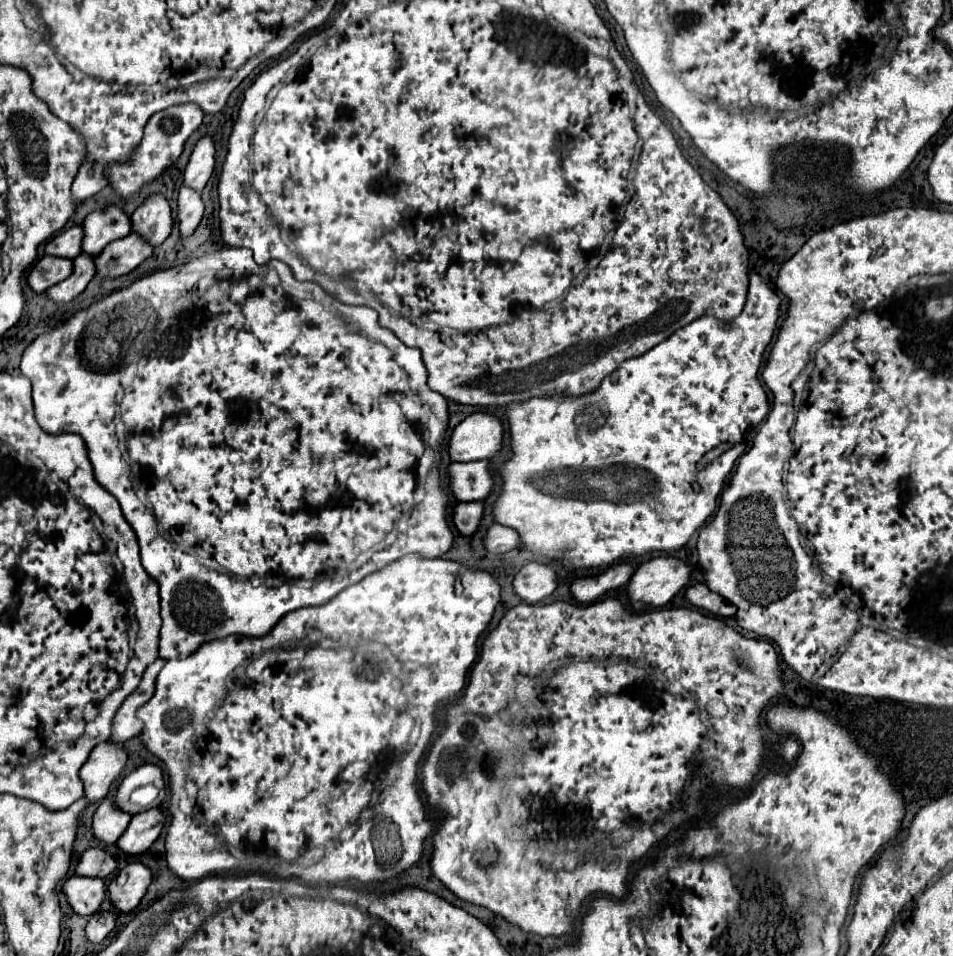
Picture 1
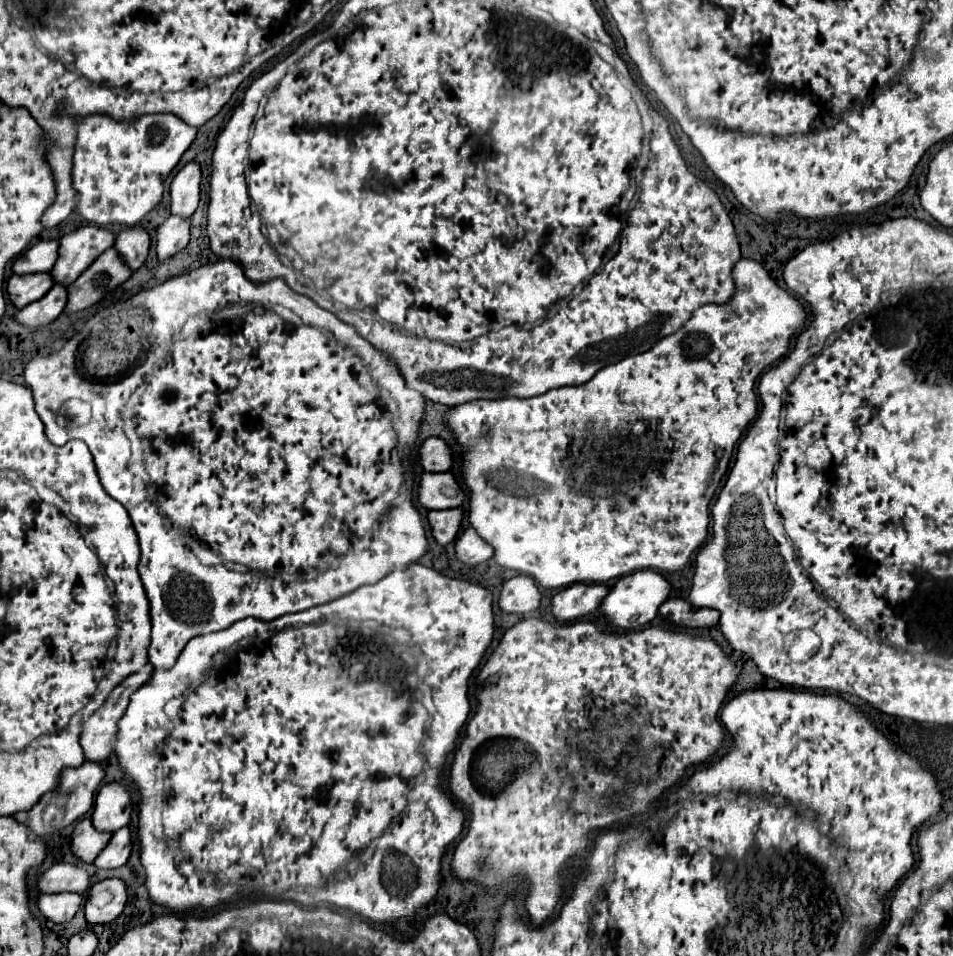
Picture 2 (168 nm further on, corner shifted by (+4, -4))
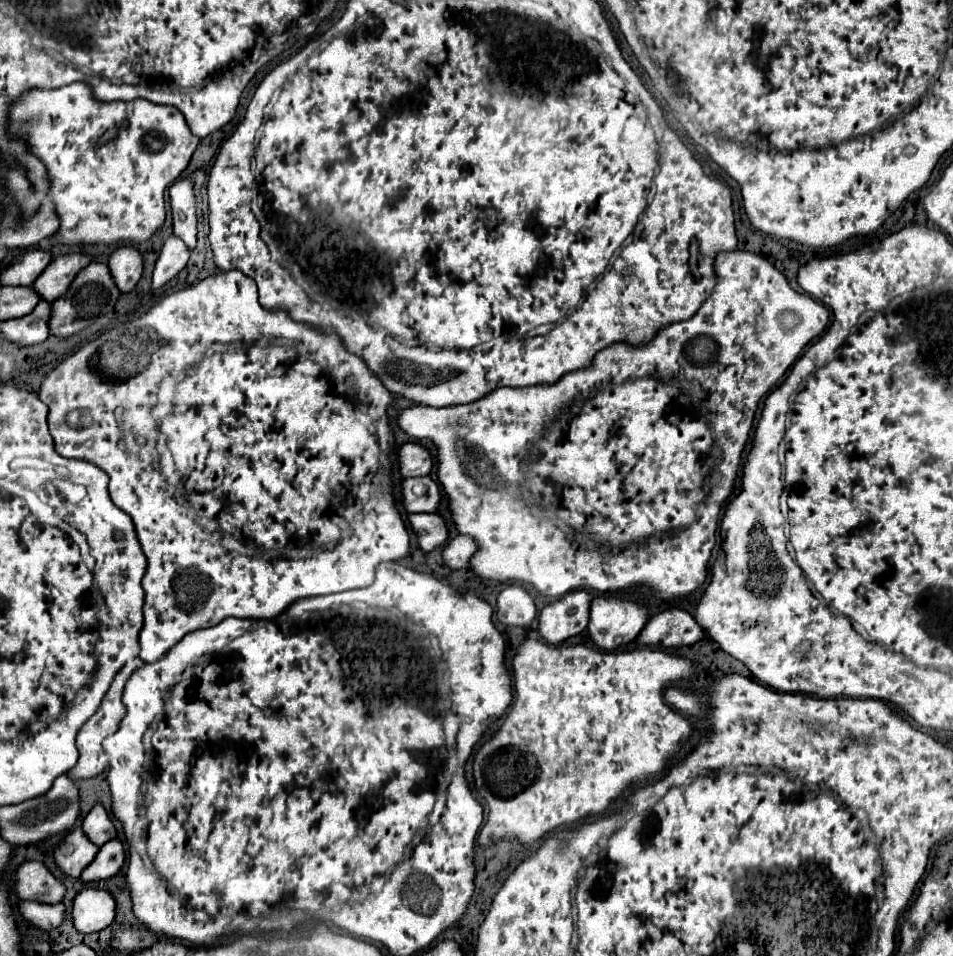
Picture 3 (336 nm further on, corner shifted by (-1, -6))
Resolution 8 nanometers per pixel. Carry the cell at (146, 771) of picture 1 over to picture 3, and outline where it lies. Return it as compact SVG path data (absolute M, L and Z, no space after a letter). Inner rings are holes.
M96 804L90 810L90 814L82 822L82 828L90 836L90 840L96 842L98 846L102 846L108 840L116 838L116 828L114 828L112 816L106 812L106 808L102 804Z

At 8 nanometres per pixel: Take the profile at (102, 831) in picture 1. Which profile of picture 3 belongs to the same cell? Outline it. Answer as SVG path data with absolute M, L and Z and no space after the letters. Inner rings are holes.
M74 828L66 834L64 842L54 850L54 858L64 874L78 878L84 872L84 868L96 858L98 850L100 848L90 842L82 828Z

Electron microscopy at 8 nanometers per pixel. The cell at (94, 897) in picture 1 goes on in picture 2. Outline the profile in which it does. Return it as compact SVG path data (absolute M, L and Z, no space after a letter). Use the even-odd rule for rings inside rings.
M39 894L37 906L51 922L67 922L75 916L83 898L79 894Z

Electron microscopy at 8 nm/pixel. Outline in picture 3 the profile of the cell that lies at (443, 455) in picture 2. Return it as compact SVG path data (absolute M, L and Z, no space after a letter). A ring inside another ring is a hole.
M406 442L400 452L400 472L404 478L408 476L426 476L432 470L432 454L426 446L418 442Z

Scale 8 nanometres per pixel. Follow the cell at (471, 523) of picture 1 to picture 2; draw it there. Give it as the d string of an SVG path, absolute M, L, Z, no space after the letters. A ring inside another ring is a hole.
M461 508L431 510L431 512L427 514L427 520L429 520L431 534L433 534L435 542L441 544L441 546L453 542L455 536L457 536L457 532L459 532L461 518L463 518L463 510L461 510Z

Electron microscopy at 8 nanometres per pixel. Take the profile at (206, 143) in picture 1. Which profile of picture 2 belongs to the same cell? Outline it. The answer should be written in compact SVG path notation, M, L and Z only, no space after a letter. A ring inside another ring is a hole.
M197 162L185 164L171 182L171 214L191 218L199 204L201 168Z

